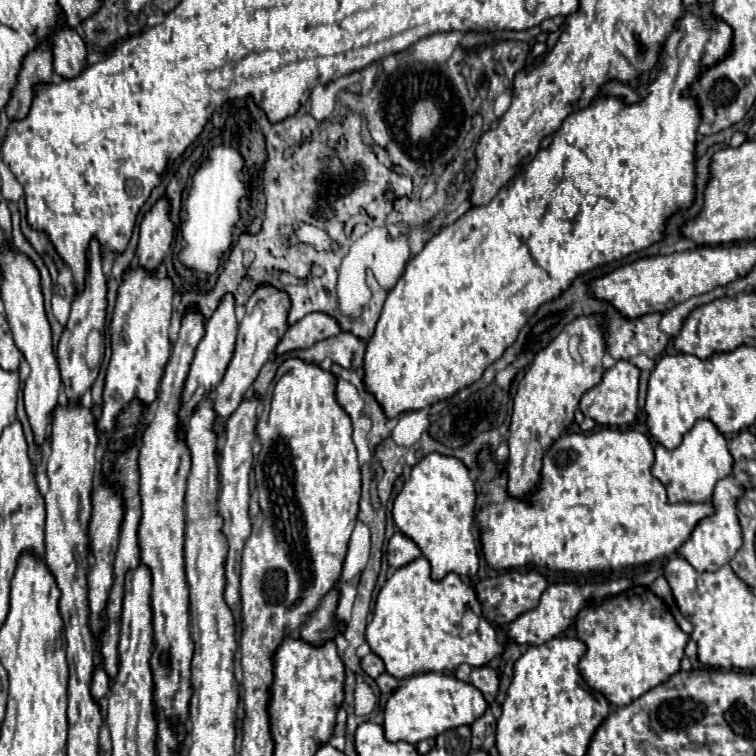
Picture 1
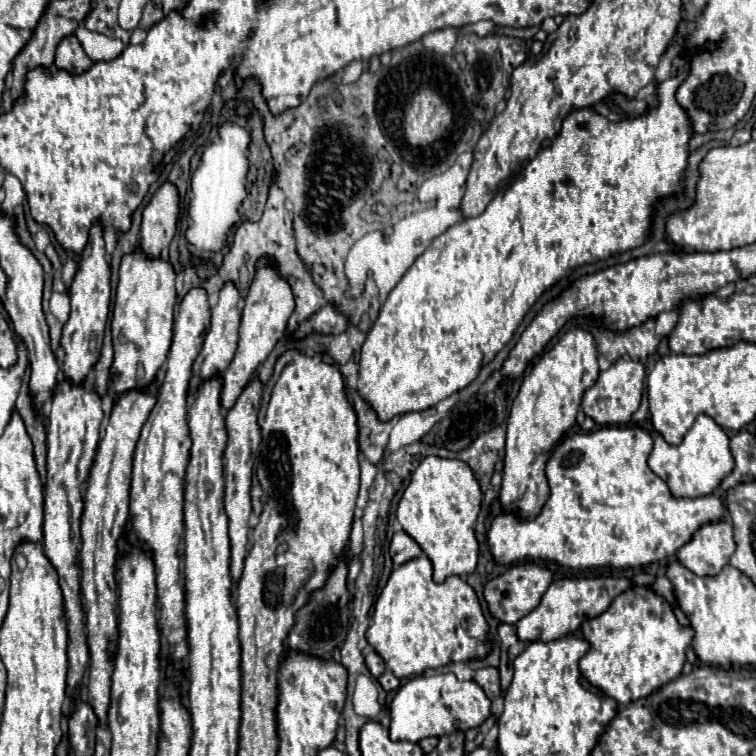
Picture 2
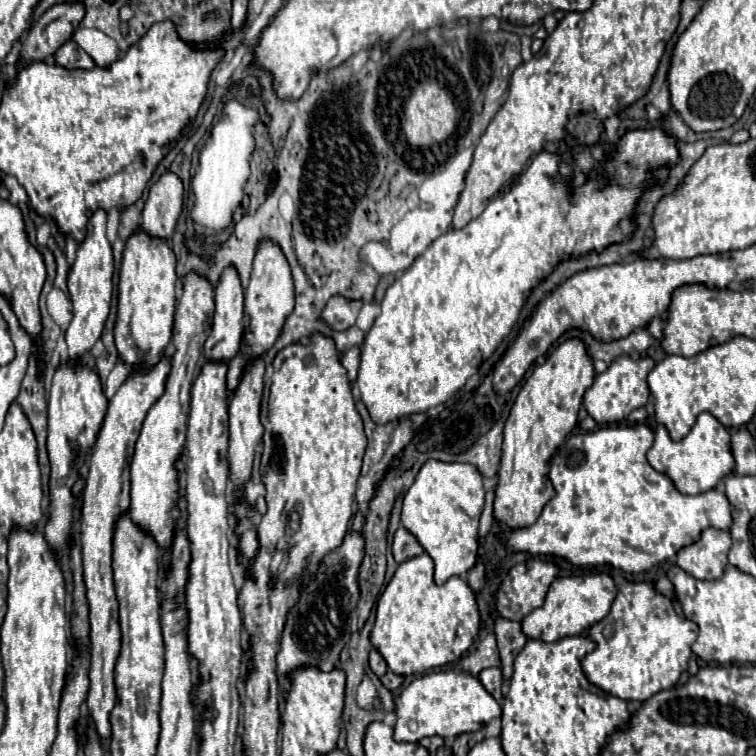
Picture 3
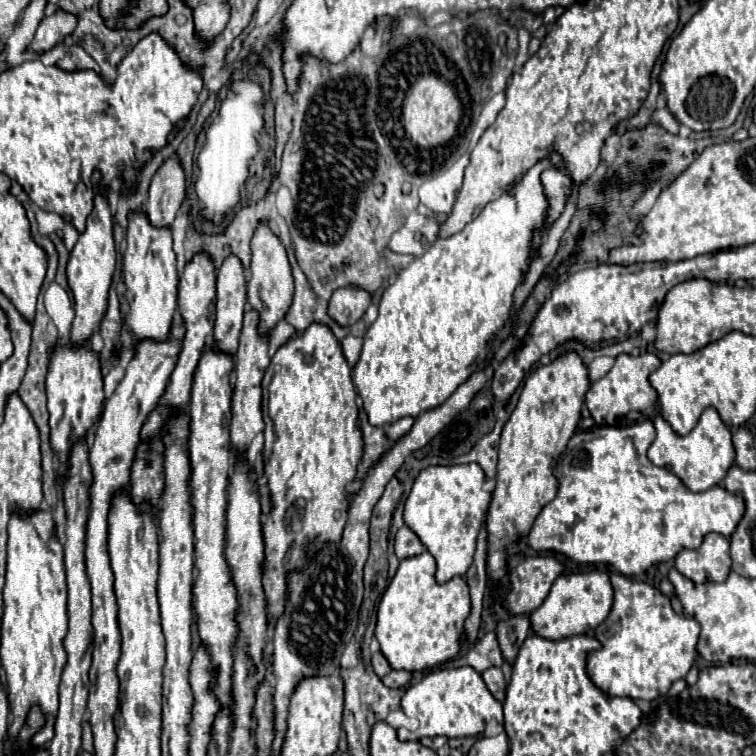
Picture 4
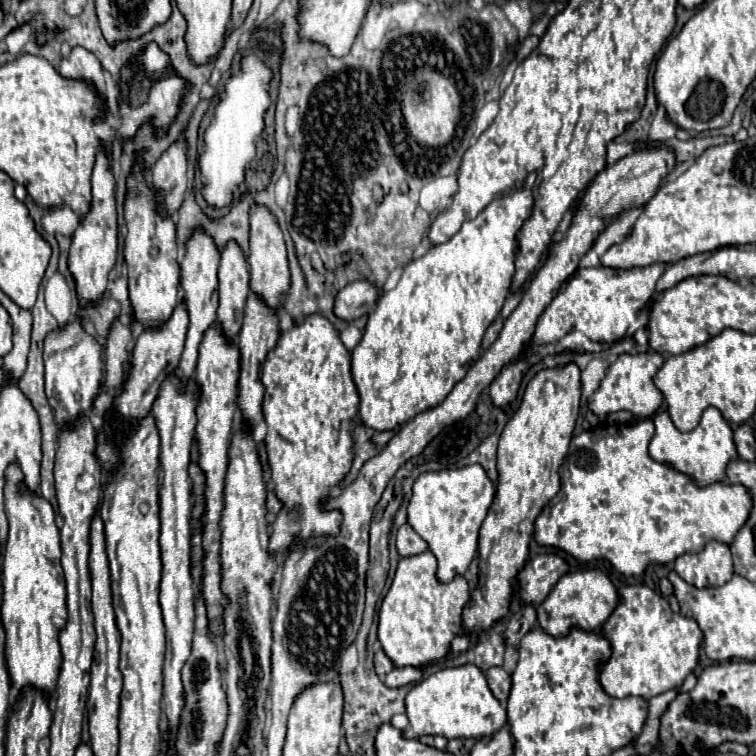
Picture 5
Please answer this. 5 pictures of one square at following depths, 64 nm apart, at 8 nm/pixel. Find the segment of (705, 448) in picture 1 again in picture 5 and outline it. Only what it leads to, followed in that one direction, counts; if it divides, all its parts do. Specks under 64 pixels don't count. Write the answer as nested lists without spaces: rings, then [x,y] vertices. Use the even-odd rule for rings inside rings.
[[[712,406],[706,408],[700,424],[692,432],[684,432],[684,434],[678,432],[668,412],[658,412],[654,416],[654,426],[656,426],[656,434],[648,450],[652,460],[660,464],[668,464],[674,470],[690,476],[698,486],[708,486],[708,484],[726,480],[726,466],[730,464],[730,460],[736,458],[736,446],[732,440],[732,428],[722,418],[718,408],[712,408]]]

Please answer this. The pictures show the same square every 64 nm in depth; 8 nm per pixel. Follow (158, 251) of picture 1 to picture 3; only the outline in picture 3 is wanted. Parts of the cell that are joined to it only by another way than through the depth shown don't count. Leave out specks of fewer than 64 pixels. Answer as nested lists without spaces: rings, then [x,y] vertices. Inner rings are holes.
[[[166,172],[152,188],[142,212],[142,230],[148,236],[170,240],[176,220],[182,212],[182,182]]]

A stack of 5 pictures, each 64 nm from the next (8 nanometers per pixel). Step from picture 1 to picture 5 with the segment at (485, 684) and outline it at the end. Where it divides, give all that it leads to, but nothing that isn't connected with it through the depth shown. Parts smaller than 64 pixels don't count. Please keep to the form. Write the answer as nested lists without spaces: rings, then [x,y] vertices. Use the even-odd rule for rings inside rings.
[[[490,668],[486,670],[486,680],[492,690],[492,694],[498,698],[502,706],[506,706],[506,698],[510,692],[510,676],[504,672],[504,668]]]

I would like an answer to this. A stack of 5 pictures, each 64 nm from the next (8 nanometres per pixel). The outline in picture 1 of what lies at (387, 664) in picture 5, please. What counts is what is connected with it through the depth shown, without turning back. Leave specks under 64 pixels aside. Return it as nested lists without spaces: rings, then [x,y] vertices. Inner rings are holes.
[[[372,652],[360,660],[360,666],[362,666],[362,670],[364,670],[370,678],[378,678],[378,676],[384,672],[384,662],[382,662],[376,654],[372,654]]]

